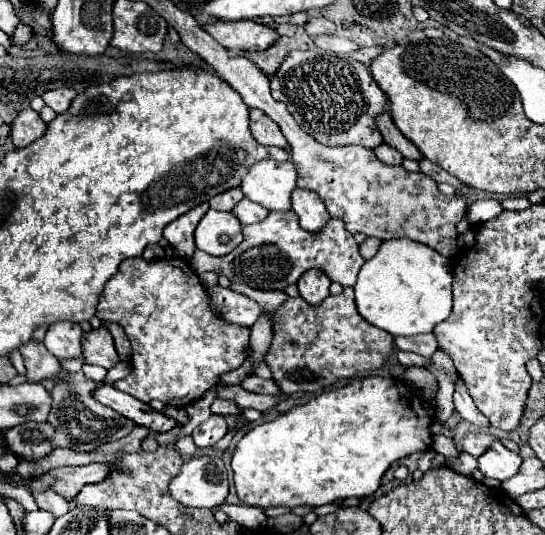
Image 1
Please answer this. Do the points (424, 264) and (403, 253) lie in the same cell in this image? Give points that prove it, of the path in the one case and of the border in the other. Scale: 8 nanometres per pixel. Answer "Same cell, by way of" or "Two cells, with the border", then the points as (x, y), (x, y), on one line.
Same cell, by way of (413, 256)

